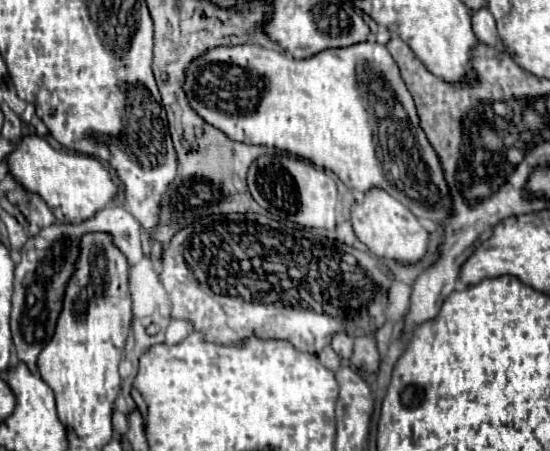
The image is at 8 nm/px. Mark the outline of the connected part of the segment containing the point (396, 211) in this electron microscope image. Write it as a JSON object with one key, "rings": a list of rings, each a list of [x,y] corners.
{"rings":[[[371,189],[363,201],[355,201],[353,205],[353,231],[361,243],[369,247],[369,251],[383,259],[393,259],[403,265],[415,265],[425,257],[429,245],[429,231],[413,217],[405,205],[401,205],[395,197],[385,193],[383,189]]]}

